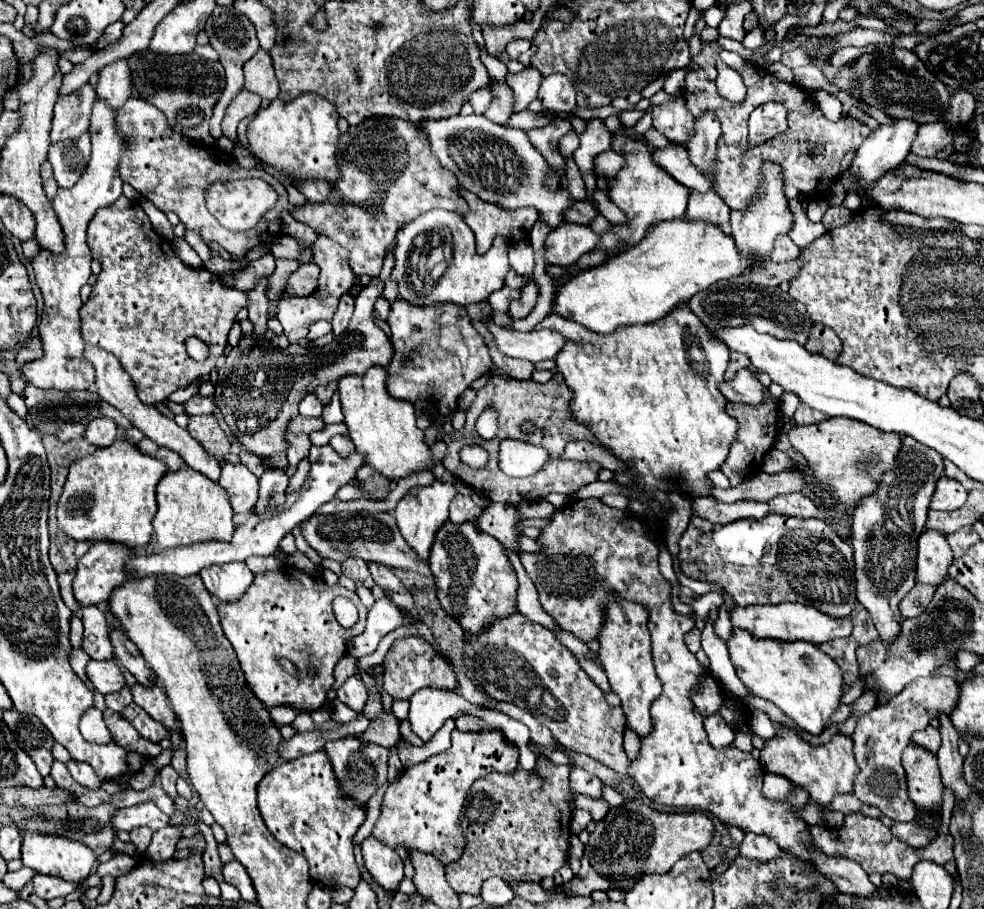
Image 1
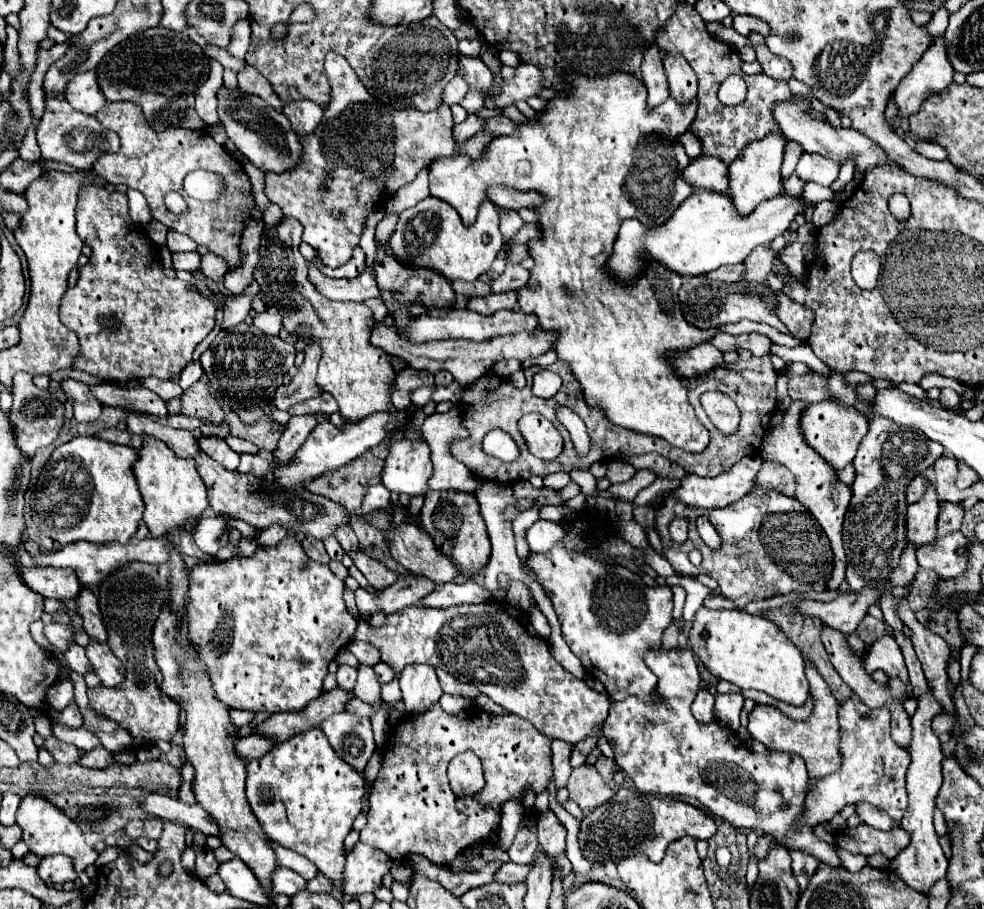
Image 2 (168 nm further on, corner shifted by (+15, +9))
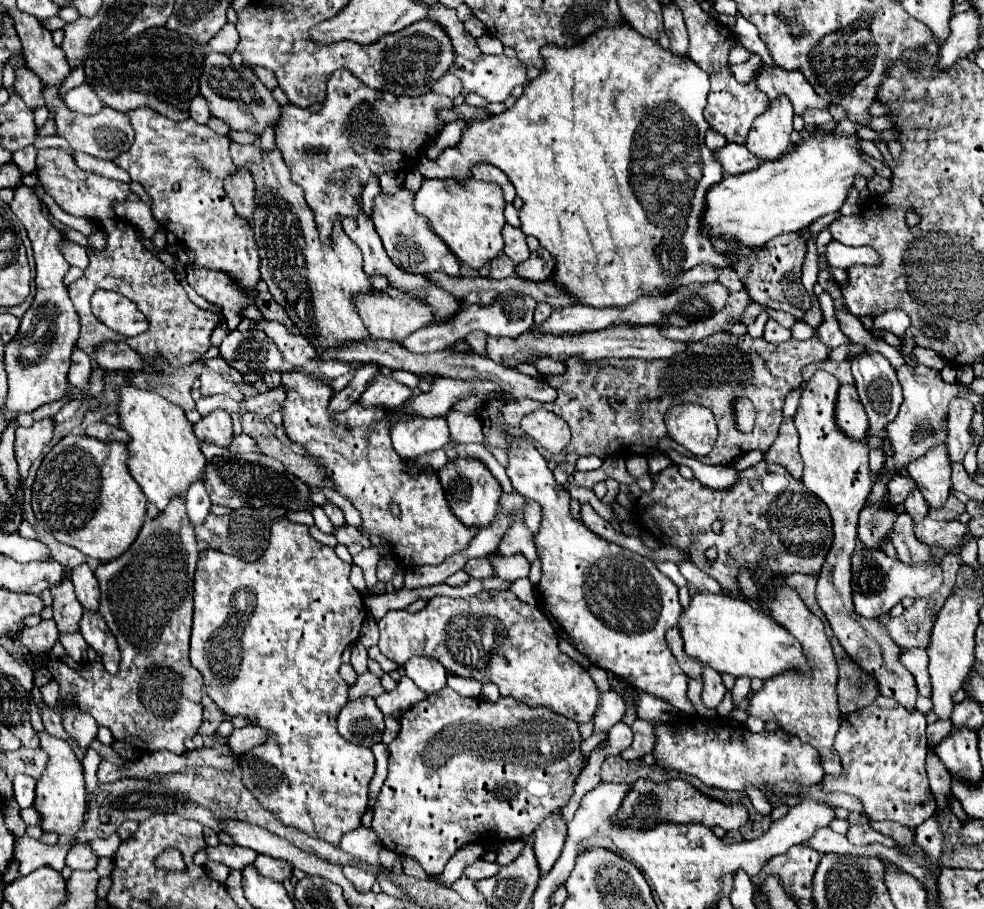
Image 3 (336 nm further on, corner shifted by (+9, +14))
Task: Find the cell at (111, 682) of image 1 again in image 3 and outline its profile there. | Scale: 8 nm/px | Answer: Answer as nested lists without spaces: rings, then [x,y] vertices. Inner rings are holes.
[[[73,632],[71,636],[59,636],[59,642],[63,644],[67,654],[75,662],[85,662],[87,660],[87,642],[83,640],[83,636],[79,632]]]

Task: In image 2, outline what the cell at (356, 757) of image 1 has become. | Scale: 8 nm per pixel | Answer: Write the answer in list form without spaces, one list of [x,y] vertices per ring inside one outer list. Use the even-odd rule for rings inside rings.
[[[337,713],[321,723],[321,731],[329,739],[333,751],[353,769],[363,773],[367,761],[375,753],[375,739],[369,719]]]

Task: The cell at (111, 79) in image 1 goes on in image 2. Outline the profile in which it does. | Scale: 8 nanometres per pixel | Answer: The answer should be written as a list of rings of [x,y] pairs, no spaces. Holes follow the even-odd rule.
[[[95,69],[75,75],[67,85],[65,97],[75,109],[87,115],[95,115],[107,103],[105,97],[101,97],[101,87],[97,85]]]

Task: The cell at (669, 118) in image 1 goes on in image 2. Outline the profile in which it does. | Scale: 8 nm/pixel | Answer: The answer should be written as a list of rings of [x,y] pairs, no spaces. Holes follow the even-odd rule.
[[[651,47],[645,51],[645,61],[641,65],[641,81],[647,87],[647,107],[655,109],[669,97],[669,85],[663,71],[663,65],[659,61],[659,49]]]

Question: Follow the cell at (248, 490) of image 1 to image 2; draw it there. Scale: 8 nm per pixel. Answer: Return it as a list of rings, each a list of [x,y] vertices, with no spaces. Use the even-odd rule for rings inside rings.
[[[211,435],[211,437],[201,437],[201,439],[199,439],[199,447],[201,447],[213,461],[217,461],[219,465],[223,465],[225,469],[237,471],[239,455],[237,455],[235,451],[231,451],[221,437],[215,437],[215,435]]]

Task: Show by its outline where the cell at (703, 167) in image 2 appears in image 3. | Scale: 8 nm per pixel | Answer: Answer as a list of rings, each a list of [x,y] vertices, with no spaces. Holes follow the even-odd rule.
[[[727,144],[725,148],[715,152],[719,162],[723,164],[725,174],[743,174],[761,164],[761,160],[755,160],[745,144]]]

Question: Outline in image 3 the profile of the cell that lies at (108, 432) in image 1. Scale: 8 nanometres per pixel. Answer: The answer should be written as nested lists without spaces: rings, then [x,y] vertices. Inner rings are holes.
[[[75,348],[71,356],[71,366],[69,366],[69,382],[81,390],[87,390],[89,374],[91,374],[89,356],[81,348]]]

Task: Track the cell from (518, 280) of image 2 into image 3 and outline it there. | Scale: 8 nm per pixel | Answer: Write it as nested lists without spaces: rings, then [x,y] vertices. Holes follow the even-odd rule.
[[[539,248],[531,252],[531,256],[517,266],[517,276],[527,280],[547,280],[551,276],[551,268],[555,266],[555,260],[551,260],[551,254],[545,248]]]

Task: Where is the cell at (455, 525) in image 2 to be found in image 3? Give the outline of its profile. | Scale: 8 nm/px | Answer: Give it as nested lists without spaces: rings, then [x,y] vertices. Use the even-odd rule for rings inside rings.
[[[457,458],[449,460],[441,470],[439,470],[441,484],[445,488],[447,500],[451,504],[453,514],[465,524],[465,526],[475,526],[475,528],[487,528],[493,518],[497,516],[497,506],[499,506],[499,496],[503,494],[501,484],[497,478],[489,472],[489,468],[481,460],[467,460],[467,458]]]

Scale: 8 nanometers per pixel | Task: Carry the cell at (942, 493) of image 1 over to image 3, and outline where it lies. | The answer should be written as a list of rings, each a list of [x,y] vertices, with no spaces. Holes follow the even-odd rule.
[[[897,474],[891,478],[891,484],[887,484],[887,496],[891,496],[891,504],[899,506],[905,502],[907,494],[915,488],[915,480],[911,476],[901,476]]]

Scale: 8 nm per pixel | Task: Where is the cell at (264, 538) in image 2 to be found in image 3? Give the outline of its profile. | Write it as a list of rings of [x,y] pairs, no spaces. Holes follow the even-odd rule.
[[[307,510],[288,511],[286,516],[292,521],[309,527],[314,525],[312,514]]]

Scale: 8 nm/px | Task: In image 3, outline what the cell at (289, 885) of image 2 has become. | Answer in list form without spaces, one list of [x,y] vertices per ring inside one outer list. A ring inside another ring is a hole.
[[[259,854],[255,860],[253,860],[253,866],[257,868],[257,872],[265,878],[271,878],[271,880],[279,880],[279,882],[285,882],[287,878],[291,878],[291,866],[283,860],[277,860],[277,858],[271,858],[271,856],[263,856]]]

